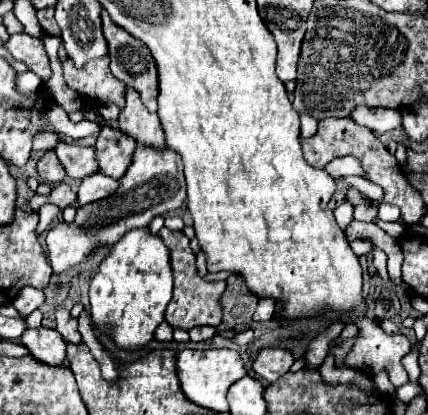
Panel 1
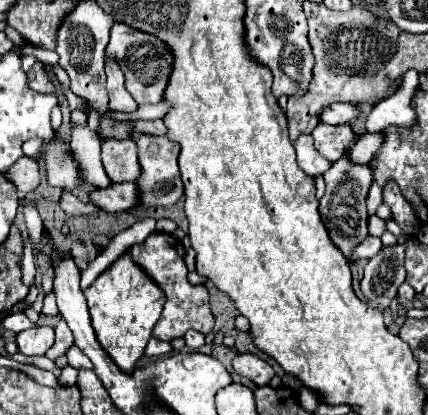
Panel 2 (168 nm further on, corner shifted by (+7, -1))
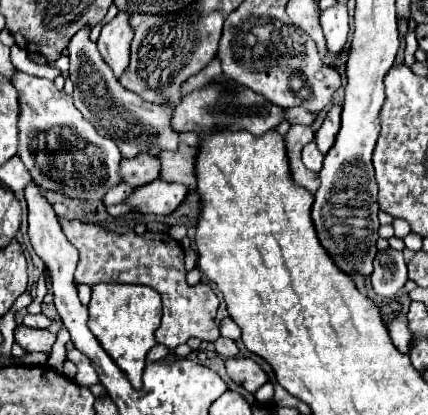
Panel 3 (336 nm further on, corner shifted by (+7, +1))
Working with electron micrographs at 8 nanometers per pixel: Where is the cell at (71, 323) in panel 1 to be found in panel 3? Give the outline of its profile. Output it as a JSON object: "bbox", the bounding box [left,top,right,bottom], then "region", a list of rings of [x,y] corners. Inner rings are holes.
{"bbox":[66,348,97,386],"region":[[[73,348],[73,350],[67,352],[66,358],[77,366],[77,376],[75,376],[75,380],[77,380],[81,386],[97,384],[97,372],[93,370],[93,364],[89,362],[89,358],[87,358],[83,352],[79,352],[77,348]]]}

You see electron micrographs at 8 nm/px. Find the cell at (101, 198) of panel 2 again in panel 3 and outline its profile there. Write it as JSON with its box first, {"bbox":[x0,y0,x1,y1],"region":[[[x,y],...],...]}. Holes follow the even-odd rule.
{"bbox":[125,180,187,214],"region":[[[155,180],[141,188],[135,188],[125,204],[143,214],[171,214],[183,202],[185,194],[187,188],[181,184]]]}

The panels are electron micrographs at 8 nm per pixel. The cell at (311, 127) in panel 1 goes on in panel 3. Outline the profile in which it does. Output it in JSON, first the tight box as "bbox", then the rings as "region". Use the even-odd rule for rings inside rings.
{"bbox":[301,142,323,172],"region":[[[309,142],[309,144],[303,148],[301,156],[303,156],[303,164],[305,164],[309,170],[315,170],[315,172],[321,170],[321,166],[323,166],[323,154],[321,154],[319,148],[315,146],[315,142]]]}

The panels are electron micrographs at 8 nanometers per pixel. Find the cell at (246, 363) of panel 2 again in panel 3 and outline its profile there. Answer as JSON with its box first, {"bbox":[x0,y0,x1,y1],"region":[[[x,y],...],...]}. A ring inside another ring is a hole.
{"bbox":[225,358,269,392],"region":[[[227,358],[225,368],[231,380],[245,386],[249,392],[257,392],[269,380],[265,370],[251,358]]]}

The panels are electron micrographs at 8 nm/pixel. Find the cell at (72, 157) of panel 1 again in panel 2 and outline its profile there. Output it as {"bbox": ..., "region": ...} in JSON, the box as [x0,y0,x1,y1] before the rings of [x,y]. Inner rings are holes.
{"bbox":[71,126,113,188],"region":[[[75,126],[75,136],[71,138],[71,150],[73,158],[79,162],[85,182],[97,188],[107,188],[113,184],[101,164],[101,140],[97,132],[93,132],[89,126]]]}

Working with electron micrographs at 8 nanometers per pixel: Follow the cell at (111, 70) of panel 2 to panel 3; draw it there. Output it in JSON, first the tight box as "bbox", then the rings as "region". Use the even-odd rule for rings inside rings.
{"bbox":[97,14,133,78],"region":[[[117,14],[111,22],[107,22],[101,30],[101,36],[97,40],[97,48],[103,56],[103,60],[113,70],[115,78],[121,78],[129,64],[129,42],[133,36],[133,30],[129,30],[129,14]]]}

